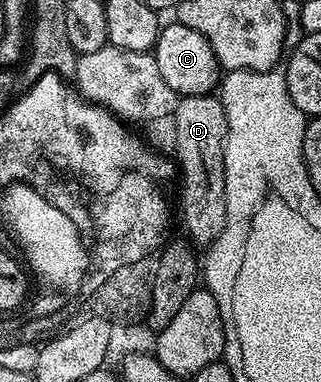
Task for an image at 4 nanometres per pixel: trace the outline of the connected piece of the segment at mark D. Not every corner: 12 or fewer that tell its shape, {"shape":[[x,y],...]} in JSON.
{"shape":[[213,93],[179,97],[172,150],[181,221],[206,248],[226,226],[226,113]]}

